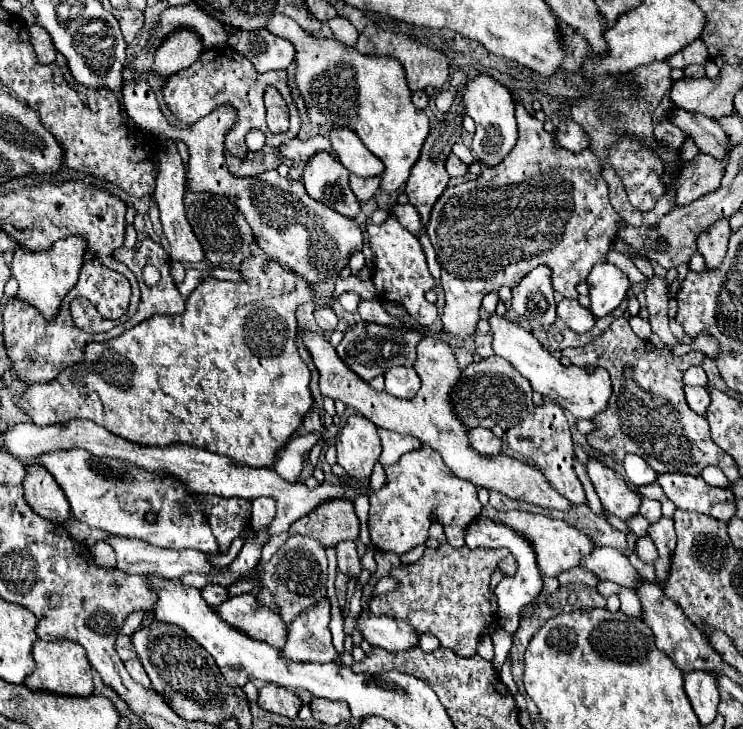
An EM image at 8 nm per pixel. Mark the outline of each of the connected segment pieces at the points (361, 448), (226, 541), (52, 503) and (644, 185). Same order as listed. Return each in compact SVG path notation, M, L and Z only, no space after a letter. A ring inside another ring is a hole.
M350 415L336 435L336 449L338 463L346 469L346 475L354 481L366 481L382 453L378 427L364 415Z
M202 495L200 501L204 503L208 523L218 539L220 553L226 553L230 543L240 537L240 531L246 527L246 521L250 521L252 505L250 501L232 497L216 497L216 495Z
M26 463L26 477L22 481L24 497L30 507L52 523L64 523L70 517L68 501L60 491L56 479L38 463Z
M634 137L610 149L608 159L612 161L616 173L620 175L628 199L636 209L652 209L660 195L664 195L664 185L660 181L664 165Z

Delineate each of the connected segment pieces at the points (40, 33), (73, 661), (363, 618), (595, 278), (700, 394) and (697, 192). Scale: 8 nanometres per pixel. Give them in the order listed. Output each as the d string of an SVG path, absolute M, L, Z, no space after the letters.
M30 25L30 37L32 37L32 45L38 53L40 63L52 63L56 59L56 51L54 51L50 35L38 25Z
M38 639L34 643L32 655L36 659L36 671L24 683L32 691L48 691L56 695L70 695L70 697L88 697L94 693L92 681L92 667L84 649L76 643L44 643Z
M364 611L358 617L358 629L370 645L382 647L392 653L418 647L416 629L404 619L376 617L370 611Z
M600 263L592 267L588 275L588 287L590 287L590 311L596 319L606 317L612 313L622 299L626 297L630 289L630 281L626 273L622 273L612 263Z
M684 387L686 393L686 401L690 405L692 411L696 411L698 415L706 413L706 407L710 403L710 395L706 391L706 387Z
M700 153L696 155L696 159L686 161L678 177L676 205L692 203L692 199L700 199L700 195L714 191L720 185L724 171L726 171L726 159L718 161L706 153Z

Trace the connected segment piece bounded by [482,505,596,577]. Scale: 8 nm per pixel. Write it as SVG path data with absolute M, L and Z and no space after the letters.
M486 505L482 509L482 515L488 515L494 521L506 523L506 525L514 527L516 531L520 531L522 535L528 535L528 539L532 539L532 543L536 547L536 559L540 563L540 571L546 577L558 577L562 571L578 567L580 561L584 557L588 557L596 547L594 541L586 533L568 525L562 519L552 519L552 517L546 517L546 515L528 515L528 513L522 513L522 511L506 511L504 515L500 515L490 505Z

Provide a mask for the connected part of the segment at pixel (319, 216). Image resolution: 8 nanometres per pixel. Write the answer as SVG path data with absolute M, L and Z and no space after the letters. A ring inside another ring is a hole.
M220 107L212 115L206 115L190 129L180 129L178 139L186 141L190 149L186 187L194 193L216 193L226 195L238 203L238 209L254 229L254 237L260 249L270 257L280 261L284 267L304 277L308 283L320 283L328 277L340 273L348 265L352 253L362 251L362 229L354 219L340 215L338 211L314 201L302 181L280 177L278 171L266 171L256 177L238 179L232 177L224 165L224 135L232 127L232 107Z

